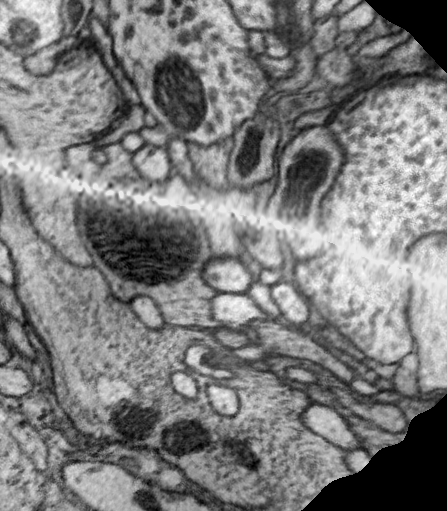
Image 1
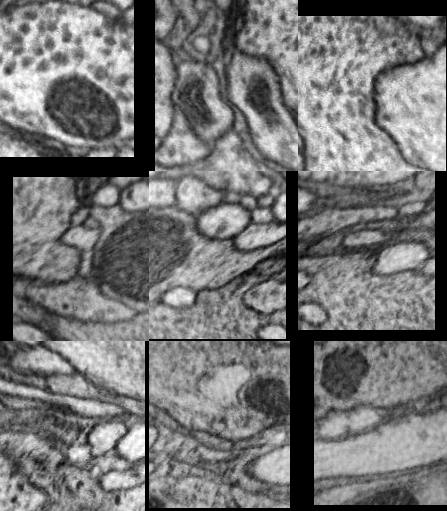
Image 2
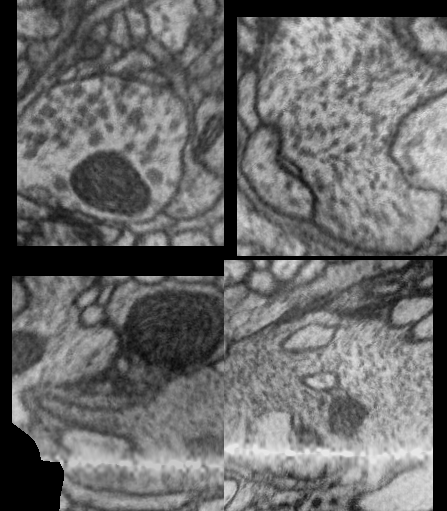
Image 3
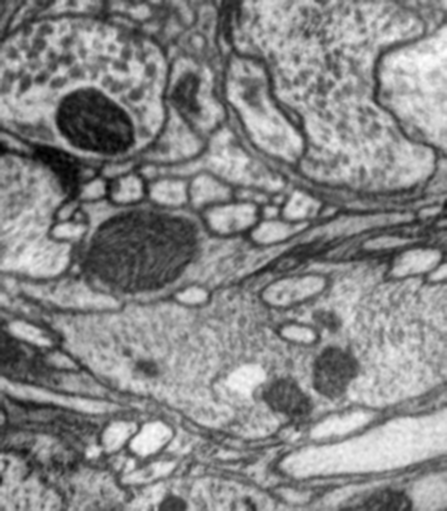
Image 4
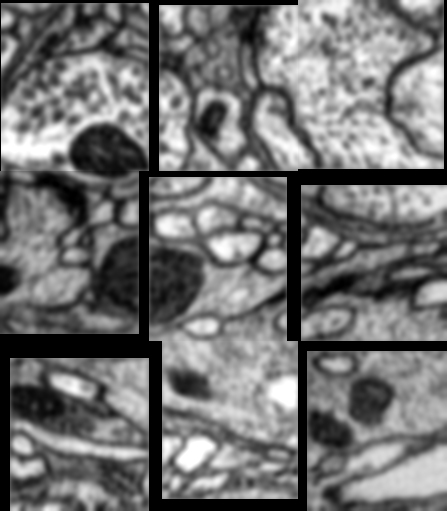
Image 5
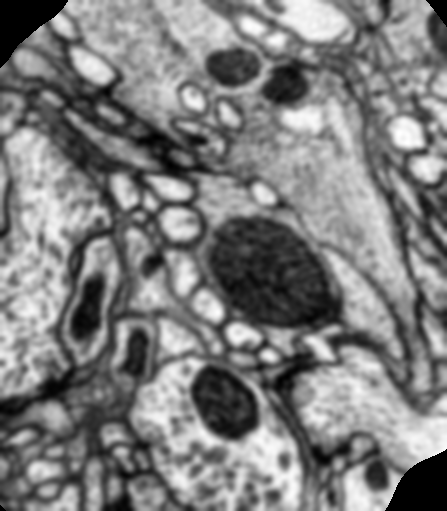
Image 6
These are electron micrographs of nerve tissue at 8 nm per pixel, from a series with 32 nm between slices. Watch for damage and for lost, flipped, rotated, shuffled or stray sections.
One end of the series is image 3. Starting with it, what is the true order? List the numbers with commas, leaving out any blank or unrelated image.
3, 5, 4, 2, 6, 1

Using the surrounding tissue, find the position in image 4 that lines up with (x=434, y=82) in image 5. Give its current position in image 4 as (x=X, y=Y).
(x=424, y=68)

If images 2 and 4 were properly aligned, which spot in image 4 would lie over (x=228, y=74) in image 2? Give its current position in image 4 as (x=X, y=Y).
(x=221, y=71)

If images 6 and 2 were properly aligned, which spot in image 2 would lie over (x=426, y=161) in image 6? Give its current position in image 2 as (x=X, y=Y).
(x=109, y=442)

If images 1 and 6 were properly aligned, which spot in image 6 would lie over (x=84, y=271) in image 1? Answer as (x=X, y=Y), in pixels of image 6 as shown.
(x=326, y=236)

